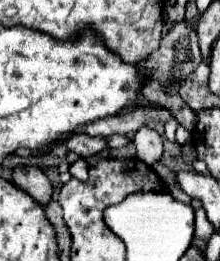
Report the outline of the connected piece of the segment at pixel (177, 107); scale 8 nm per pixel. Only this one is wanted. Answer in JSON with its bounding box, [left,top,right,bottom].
[142,20,202,130]

